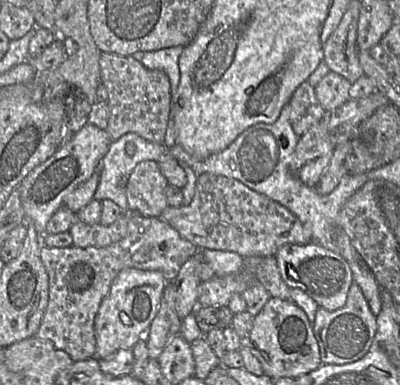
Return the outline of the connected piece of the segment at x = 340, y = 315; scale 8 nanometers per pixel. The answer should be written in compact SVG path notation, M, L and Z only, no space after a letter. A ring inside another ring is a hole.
M352 282L342 308L328 311L319 307L316 312L313 332L318 342L321 363L343 365L361 359L370 350L376 330L376 316L371 312L359 286Z

